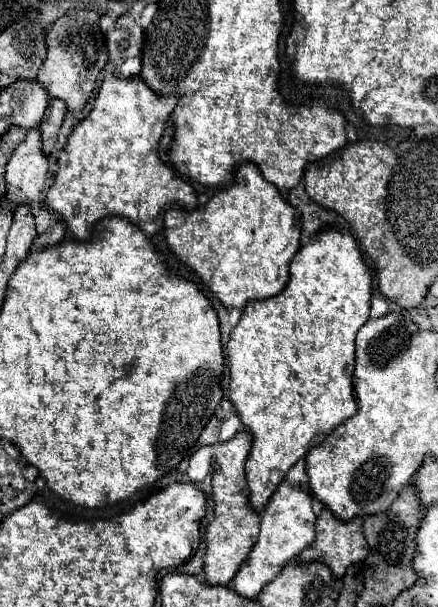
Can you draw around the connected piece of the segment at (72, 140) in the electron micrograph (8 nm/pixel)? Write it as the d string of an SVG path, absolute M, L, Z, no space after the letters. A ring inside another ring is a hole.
M108 75L102 81L90 115L74 127L74 131L68 137L68 145L58 153L60 169L54 177L54 185L48 189L46 195L46 207L58 213L60 221L64 221L66 225L66 235L70 239L92 239L98 221L104 221L108 217L124 217L132 225L136 225L146 237L152 237L162 229L164 213L168 209L178 205L186 211L192 211L198 205L192 185L158 157L158 141L162 137L168 115L176 107L176 101L176 97L158 97L138 77L118 79Z

